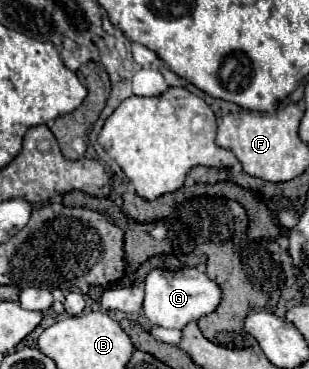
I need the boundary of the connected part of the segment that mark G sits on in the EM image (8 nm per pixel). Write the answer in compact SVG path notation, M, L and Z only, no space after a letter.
M156 268L146 276L144 284L144 314L154 326L162 328L184 328L190 320L200 320L202 316L212 314L222 300L220 286L196 268L182 268L178 272Z

